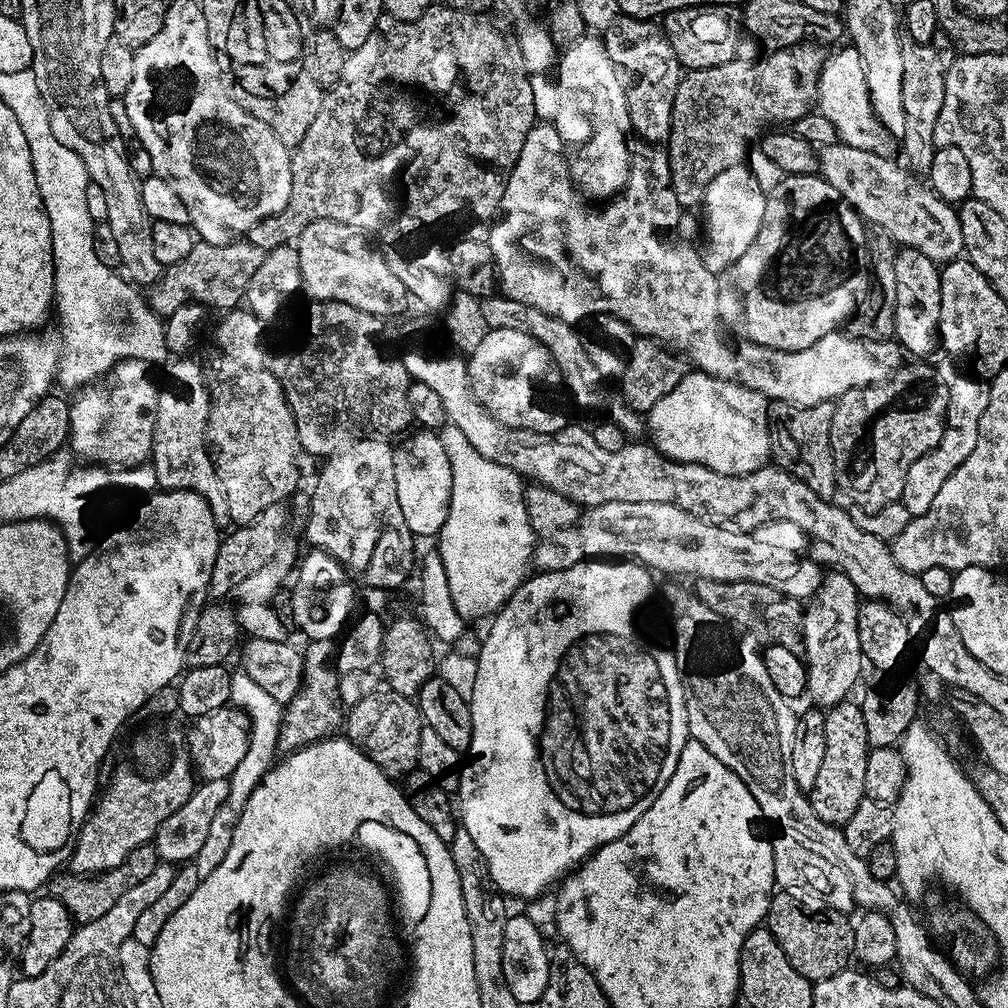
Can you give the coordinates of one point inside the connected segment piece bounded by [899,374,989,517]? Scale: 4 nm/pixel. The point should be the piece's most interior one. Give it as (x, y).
(967, 395)

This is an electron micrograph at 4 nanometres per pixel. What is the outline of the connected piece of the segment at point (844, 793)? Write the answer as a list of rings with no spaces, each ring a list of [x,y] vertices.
[[[845,698],[824,712],[824,733],[826,734],[826,754],[818,770],[818,779],[810,793],[812,809],[818,818],[827,824],[843,826],[858,810],[858,802],[865,799],[866,758],[869,754],[866,738],[866,721],[862,719],[859,703]]]

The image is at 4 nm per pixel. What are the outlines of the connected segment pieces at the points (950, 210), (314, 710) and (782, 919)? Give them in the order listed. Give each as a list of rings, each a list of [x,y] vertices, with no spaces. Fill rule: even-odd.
[[[837,140],[817,151],[817,167],[827,187],[838,190],[869,225],[876,224],[872,226],[884,230],[897,228],[897,245],[917,248],[926,258],[937,262],[957,259],[964,250],[957,209],[926,190],[924,184],[916,184],[917,177],[907,167],[888,158],[883,153],[860,150]]]
[[[320,636],[308,645],[303,645],[304,677],[300,683],[298,694],[289,704],[283,705],[284,716],[281,719],[279,751],[287,754],[315,744],[317,740],[326,740],[341,731],[346,720],[346,706],[340,701],[338,682],[340,677],[334,667],[338,655],[338,644],[328,636]]]
[[[783,890],[777,891],[768,907],[766,926],[774,934],[774,938],[788,958],[794,970],[802,974],[802,978],[810,981],[825,980],[834,974],[845,971],[849,967],[848,959],[854,956],[853,921],[838,910],[822,908],[811,904],[809,900],[794,898],[794,894]]]

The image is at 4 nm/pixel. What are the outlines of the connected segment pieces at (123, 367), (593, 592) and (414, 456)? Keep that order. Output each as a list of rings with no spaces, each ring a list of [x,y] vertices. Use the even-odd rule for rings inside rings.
[[[121,360],[103,382],[84,388],[70,404],[70,448],[84,456],[97,456],[101,465],[116,470],[149,463],[160,388],[148,371],[145,361]]]
[[[608,558],[585,560],[566,570],[540,572],[529,575],[517,588],[508,603],[495,613],[492,625],[483,637],[480,655],[477,656],[477,678],[471,703],[473,734],[466,759],[460,769],[458,789],[458,820],[474,838],[474,844],[482,854],[484,864],[493,884],[505,897],[521,896],[532,900],[548,887],[559,885],[564,877],[580,867],[596,849],[614,842],[662,794],[662,786],[670,782],[674,766],[682,754],[682,746],[690,739],[686,718],[684,681],[676,665],[676,653],[671,647],[660,648],[660,636],[648,617],[648,599],[652,596],[653,573],[639,562],[613,562]]]
[[[417,429],[409,433],[400,446],[393,449],[395,485],[398,504],[402,509],[406,526],[413,537],[437,537],[449,514],[450,494],[453,490],[453,475],[449,455],[441,442],[439,433],[431,429]]]

